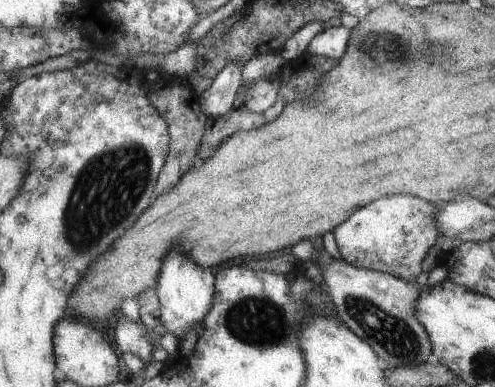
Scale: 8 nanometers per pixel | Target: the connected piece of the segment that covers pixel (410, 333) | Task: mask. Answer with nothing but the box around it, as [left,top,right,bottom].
[292,240,434,370]

